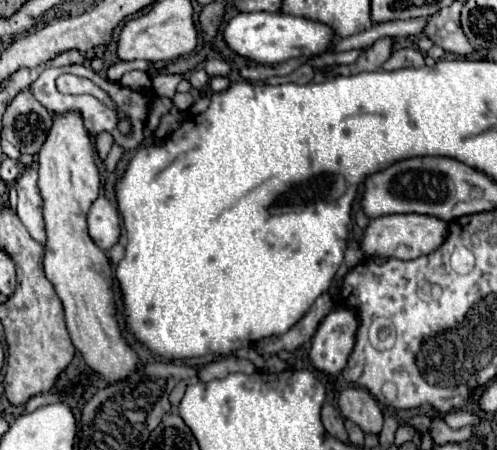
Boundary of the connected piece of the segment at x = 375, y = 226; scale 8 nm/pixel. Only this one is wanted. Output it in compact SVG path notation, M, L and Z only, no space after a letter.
M404 214L404 216L380 216L370 220L360 238L360 248L366 258L398 258L398 260L414 260L416 256L434 252L446 236L446 222L434 216L420 214Z

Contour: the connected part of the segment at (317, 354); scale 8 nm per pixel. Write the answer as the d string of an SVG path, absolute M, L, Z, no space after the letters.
M344 308L332 310L322 320L312 338L310 348L312 366L324 374L342 372L352 352L354 334L356 334L356 316L352 316L352 312L344 312Z

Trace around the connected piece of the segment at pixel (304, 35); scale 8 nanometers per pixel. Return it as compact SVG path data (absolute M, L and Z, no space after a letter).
M270 12L236 14L224 28L224 42L230 50L256 64L268 64L268 66L298 56L322 54L326 48L332 46L332 40L334 40L332 30L326 24L284 16L284 14L270 14Z

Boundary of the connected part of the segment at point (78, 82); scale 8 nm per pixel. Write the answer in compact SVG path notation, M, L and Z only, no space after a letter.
M62 74L56 84L58 84L58 90L60 90L62 94L92 94L92 96L96 96L98 100L102 100L104 104L114 106L112 100L110 100L96 84L92 84L92 82L86 80L86 78L78 78L78 76L72 76L72 74Z

